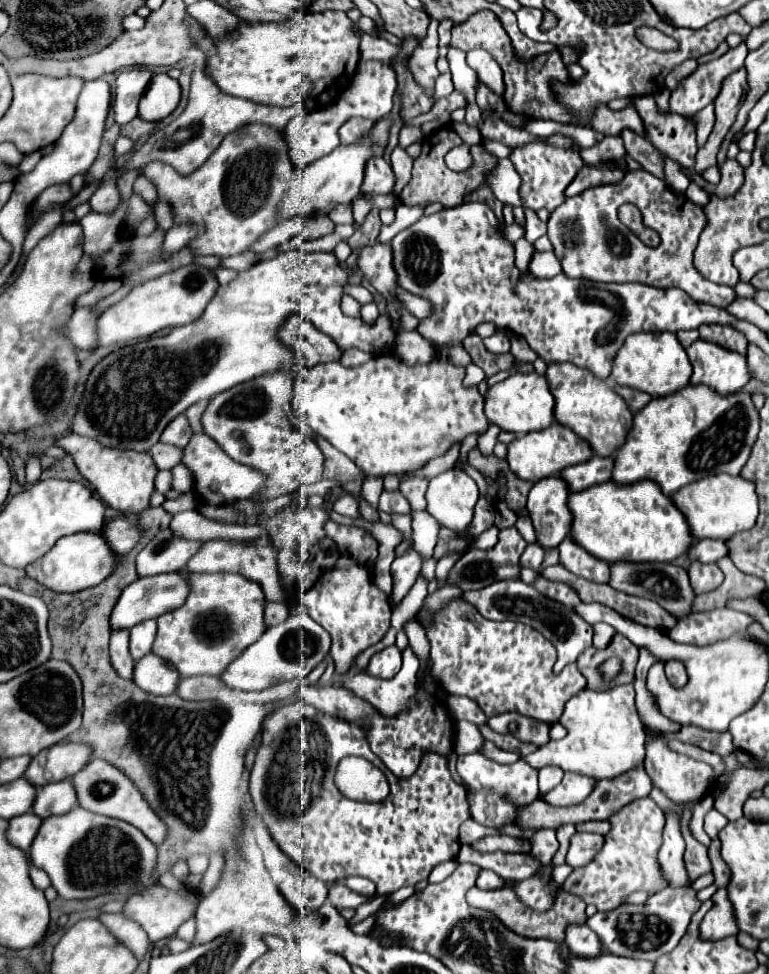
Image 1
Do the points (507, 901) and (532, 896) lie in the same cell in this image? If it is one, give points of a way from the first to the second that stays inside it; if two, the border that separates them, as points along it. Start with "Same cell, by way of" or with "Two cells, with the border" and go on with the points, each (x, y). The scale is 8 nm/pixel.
Two cells, with the border (515, 881), (513, 890), (520, 898), (520, 903), (525, 903), (536, 911), (547, 911), (549, 908), (552, 908), (559, 886)

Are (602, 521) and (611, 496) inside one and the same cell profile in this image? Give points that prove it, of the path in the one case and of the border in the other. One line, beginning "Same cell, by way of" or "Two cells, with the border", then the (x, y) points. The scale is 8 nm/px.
Same cell, by way of (606, 509)

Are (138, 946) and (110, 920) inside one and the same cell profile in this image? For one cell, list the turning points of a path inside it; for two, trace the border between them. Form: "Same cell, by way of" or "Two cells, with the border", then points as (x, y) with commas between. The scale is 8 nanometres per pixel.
Same cell, by way of (124, 932)

